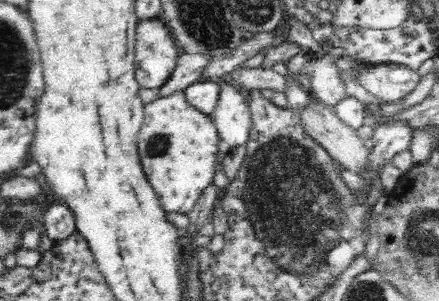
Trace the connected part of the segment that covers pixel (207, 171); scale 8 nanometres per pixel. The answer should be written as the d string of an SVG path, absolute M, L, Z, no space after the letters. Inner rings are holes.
M186 88L145 104L139 153L148 180L169 214L177 213L183 220L199 204L215 180L224 149L213 118L191 105Z

